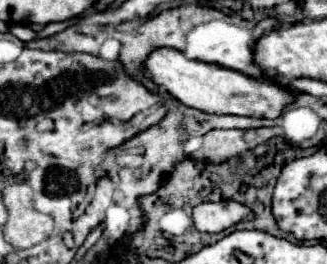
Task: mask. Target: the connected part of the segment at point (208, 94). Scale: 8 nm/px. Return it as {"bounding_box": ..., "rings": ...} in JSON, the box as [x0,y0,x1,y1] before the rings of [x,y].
{"bounding_box":[143,48,295,120],"rings":[[[173,48],[151,50],[143,62],[143,72],[151,82],[165,88],[173,98],[177,98],[185,106],[207,114],[235,114],[273,120],[279,118],[283,108],[295,100],[295,94],[277,82],[251,78],[243,72],[229,70],[217,64],[189,60],[183,52]]]}

